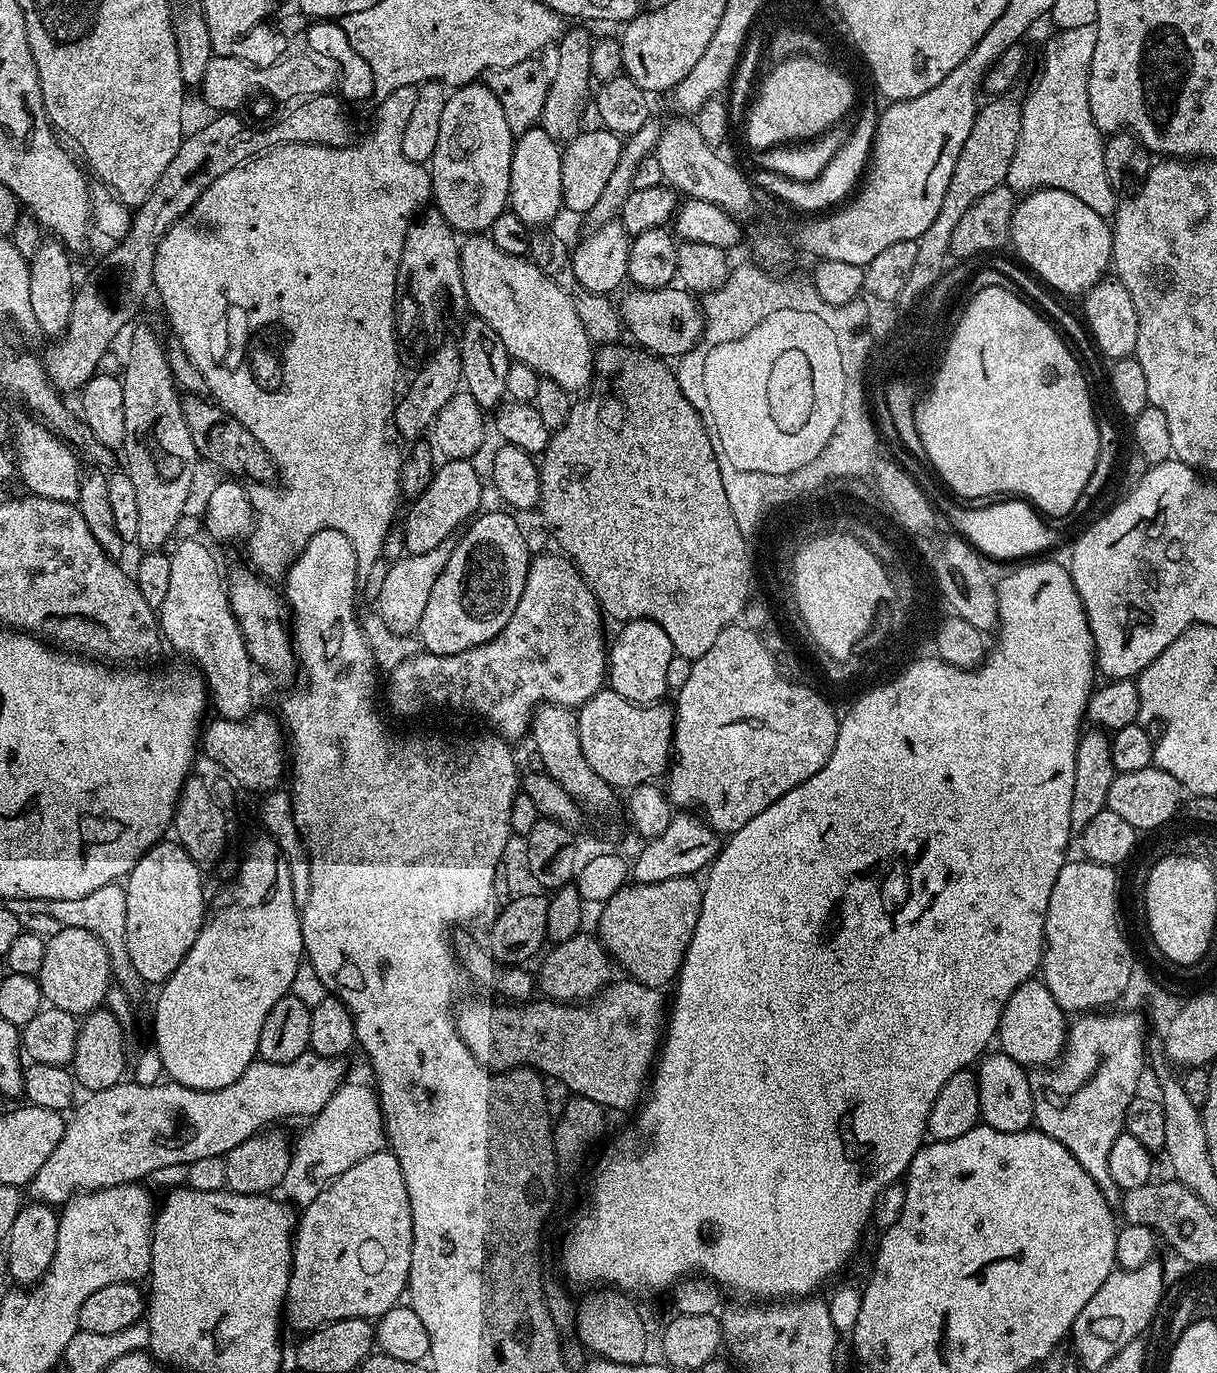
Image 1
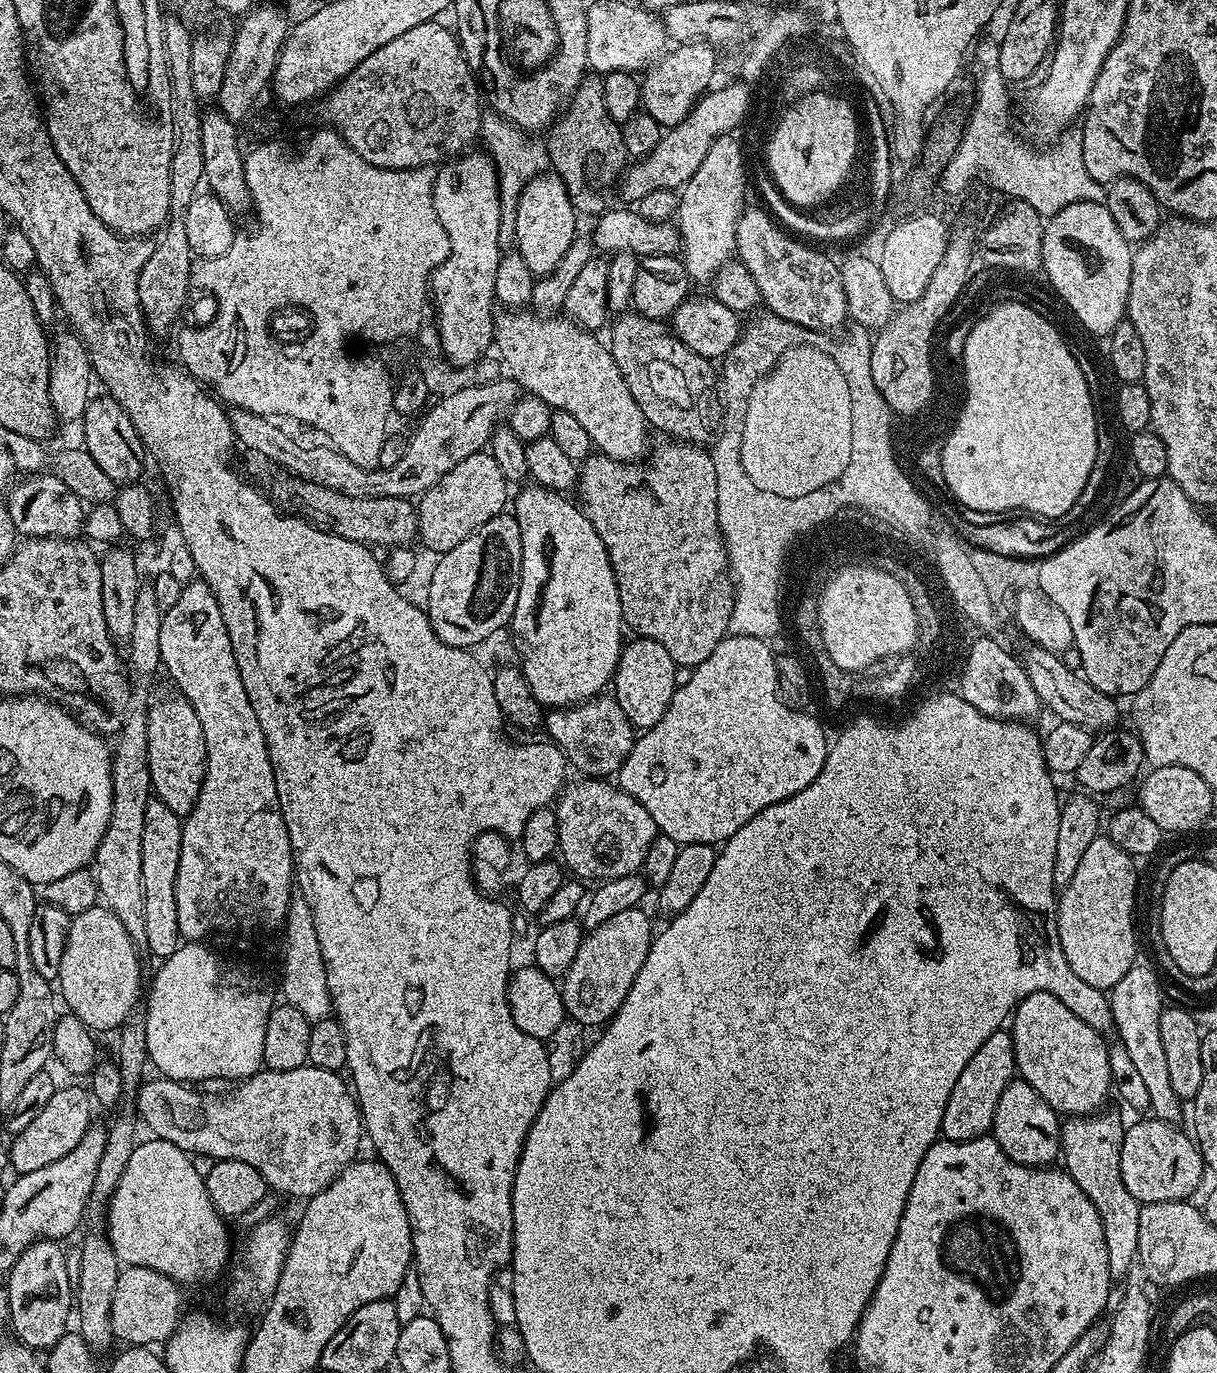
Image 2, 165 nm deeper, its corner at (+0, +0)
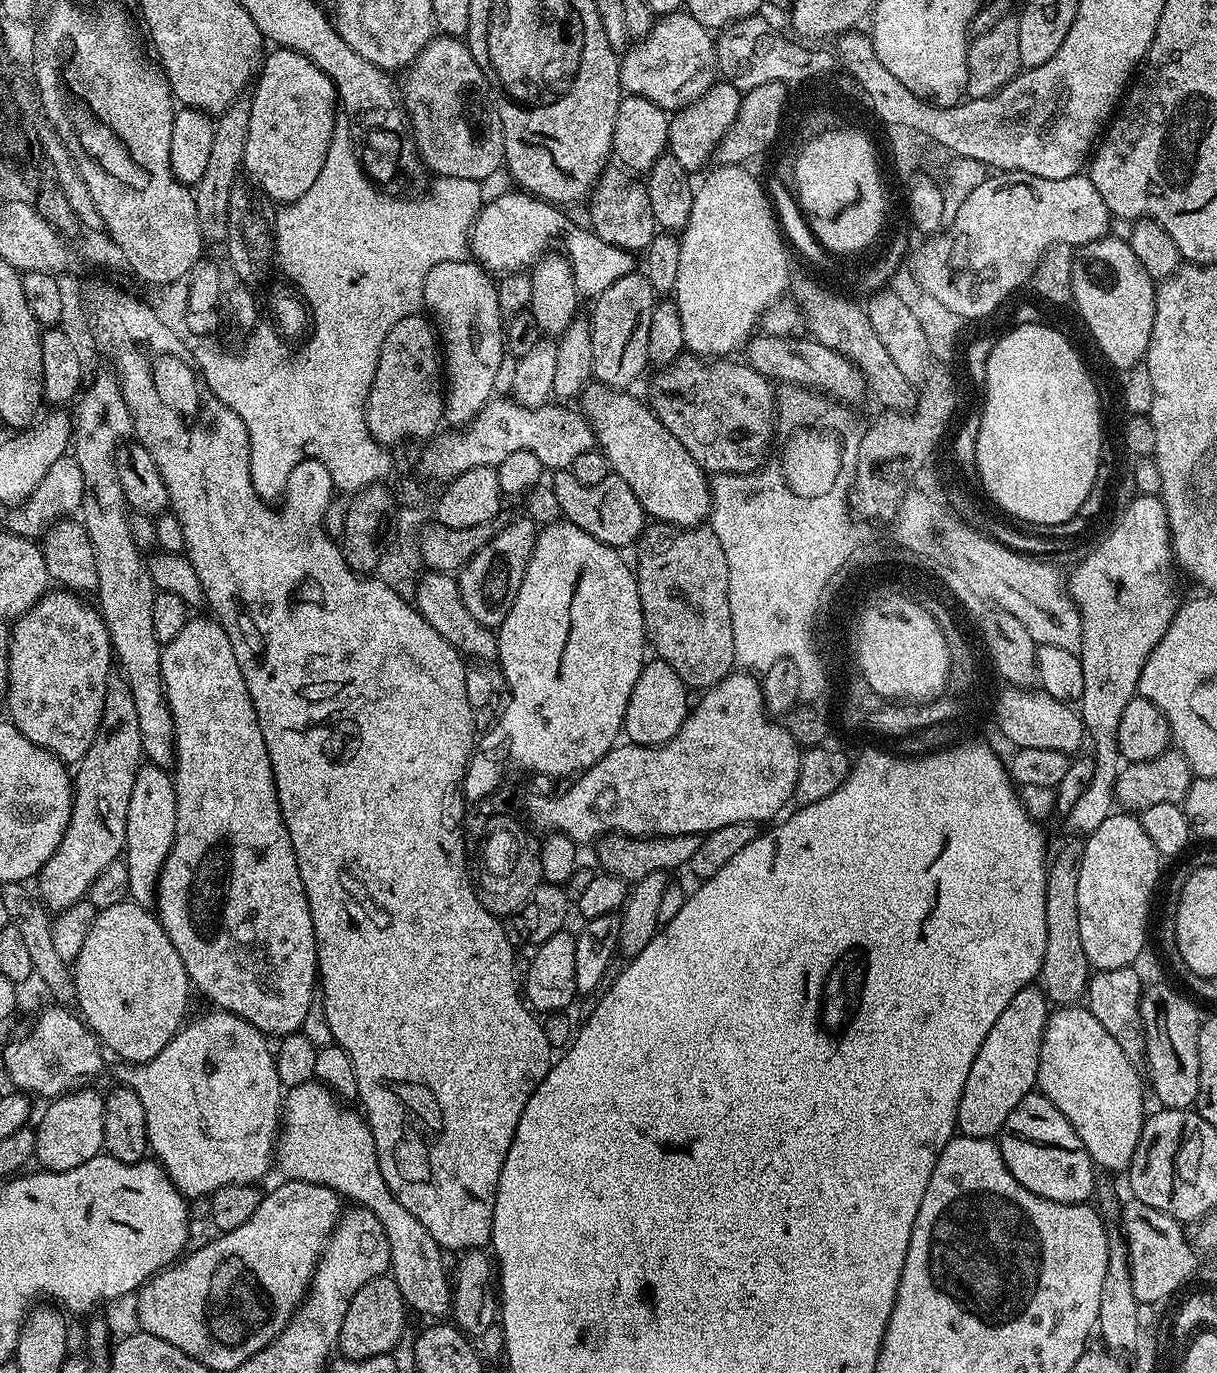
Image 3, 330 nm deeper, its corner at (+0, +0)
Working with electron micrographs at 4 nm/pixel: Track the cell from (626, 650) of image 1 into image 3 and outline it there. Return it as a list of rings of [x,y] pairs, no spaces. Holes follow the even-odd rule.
[[[659,658],[649,659],[638,674],[638,682],[634,682],[630,702],[626,702],[623,735],[631,743],[645,744],[647,748],[654,748],[674,738],[690,711],[686,704],[687,688],[688,685],[682,682],[674,666]]]

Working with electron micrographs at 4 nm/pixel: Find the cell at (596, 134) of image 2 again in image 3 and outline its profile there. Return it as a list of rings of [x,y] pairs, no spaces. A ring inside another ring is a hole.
[[[605,167],[590,193],[588,216],[592,219],[591,231],[633,254],[643,253],[658,231],[654,210],[650,210],[650,194],[647,183],[639,175],[623,167]]]

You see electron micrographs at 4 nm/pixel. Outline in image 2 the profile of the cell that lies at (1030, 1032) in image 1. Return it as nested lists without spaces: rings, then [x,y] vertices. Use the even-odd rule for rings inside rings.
[[[1054,994],[1027,996],[1010,1017],[1010,1031],[1019,1079],[1034,1086],[1057,1114],[1091,1116],[1107,1105],[1113,1087],[1105,1037],[1066,1010]]]

